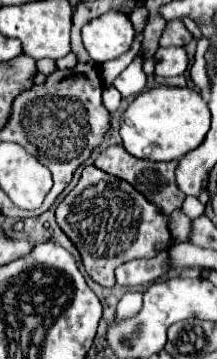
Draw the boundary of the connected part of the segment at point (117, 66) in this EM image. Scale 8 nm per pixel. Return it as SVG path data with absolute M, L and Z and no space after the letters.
M135 39L133 41L133 47L131 47L131 51L129 53L125 53L125 55L121 55L121 59L113 59L113 61L109 61L109 63L103 63L101 67L99 67L99 71L101 71L101 79L103 79L103 85L111 85L113 83L113 79L133 61L133 57L137 55L137 51L139 51L139 39Z

